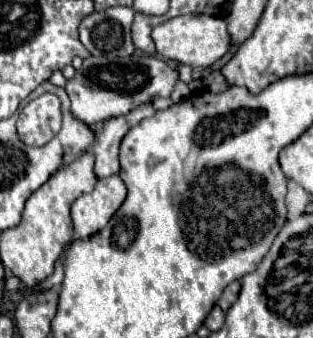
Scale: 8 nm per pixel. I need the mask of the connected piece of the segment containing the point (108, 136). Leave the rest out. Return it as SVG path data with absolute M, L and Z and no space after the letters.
M151 103L141 105L139 109L133 109L131 113L123 115L123 117L113 117L107 119L97 135L97 139L91 145L91 151L95 153L95 175L99 179L103 177L111 177L115 173L119 173L119 145L121 139L127 135L127 131L131 127L135 127L139 121L153 117L155 109Z

